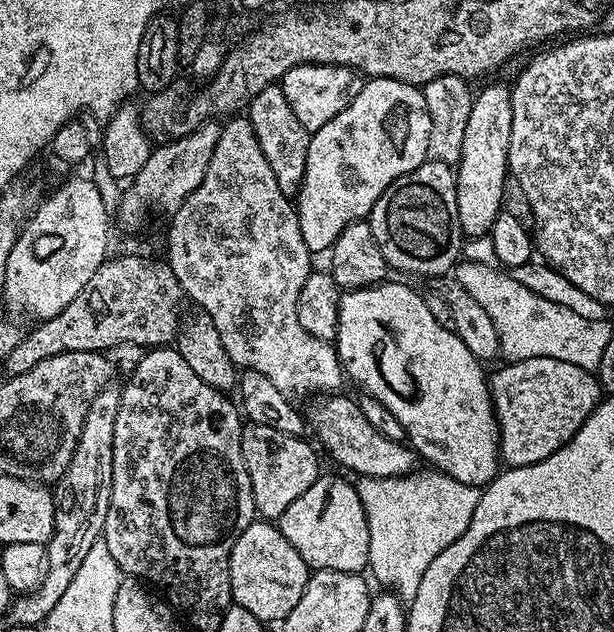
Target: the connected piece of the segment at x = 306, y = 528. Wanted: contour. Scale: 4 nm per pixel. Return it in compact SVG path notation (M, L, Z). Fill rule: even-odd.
M318 476L315 483L311 483L311 487L307 487L307 491L303 491L303 495L299 495L299 499L295 499L295 503L291 503L291 507L287 507L287 511L283 511L283 515L279 519L279 528L283 531L283 535L287 535L287 541L295 547L295 551L299 551L299 555L303 555L305 562L309 564L310 570L330 569L331 571L347 571L348 573L361 573L368 566L368 543L371 535L367 531L367 515L363 511L363 503L357 494L357 486L351 480L344 481L341 477L325 477Z

